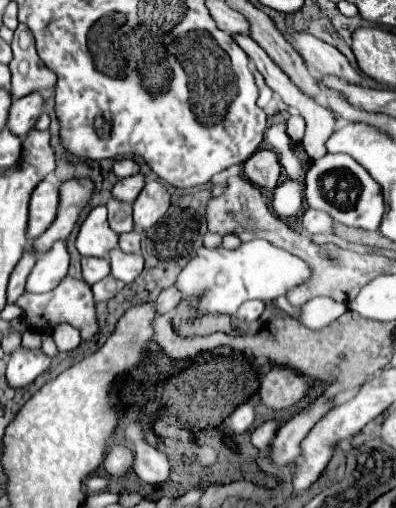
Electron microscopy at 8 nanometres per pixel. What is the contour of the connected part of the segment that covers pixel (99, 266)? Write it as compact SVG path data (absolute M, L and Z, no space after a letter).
M84 257L82 259L82 277L88 285L94 285L108 277L110 273L110 263L108 259L98 259L98 257Z

